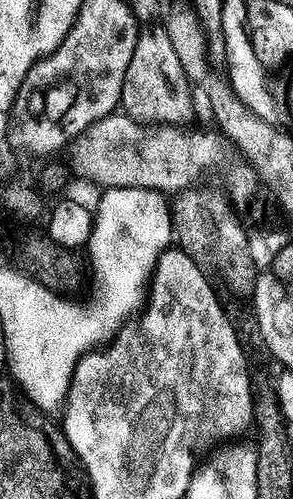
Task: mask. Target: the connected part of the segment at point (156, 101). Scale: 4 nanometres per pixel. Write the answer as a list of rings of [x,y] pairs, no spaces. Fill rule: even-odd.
[[[142,29],[137,44],[138,51],[145,52],[149,58],[136,60],[127,70],[127,92],[130,97],[124,99],[123,109],[126,112],[135,112],[137,118],[143,120],[143,124],[153,120],[171,120],[174,124],[191,122],[200,124],[213,102],[213,88],[209,84],[193,84],[185,78],[189,70],[184,64],[184,58],[177,54],[169,54],[165,46],[161,46],[161,38],[153,30]],[[153,108],[159,108],[159,112],[153,112]]]

